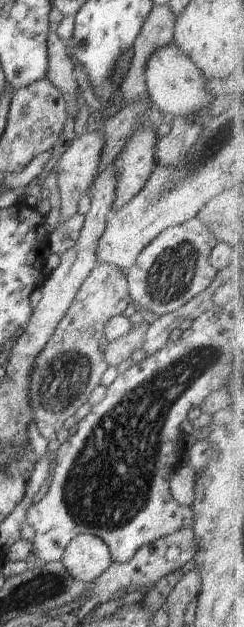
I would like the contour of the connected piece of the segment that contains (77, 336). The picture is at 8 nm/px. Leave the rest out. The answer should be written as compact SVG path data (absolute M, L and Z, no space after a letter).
M100 261L82 282L50 341L38 353L30 373L28 401L33 422L48 442L56 439L64 421L72 417L84 403L88 403L92 391L101 385L100 379L108 367L104 357L109 344L104 333L106 323L114 316L122 315L131 303L127 277L124 277L121 269Z

